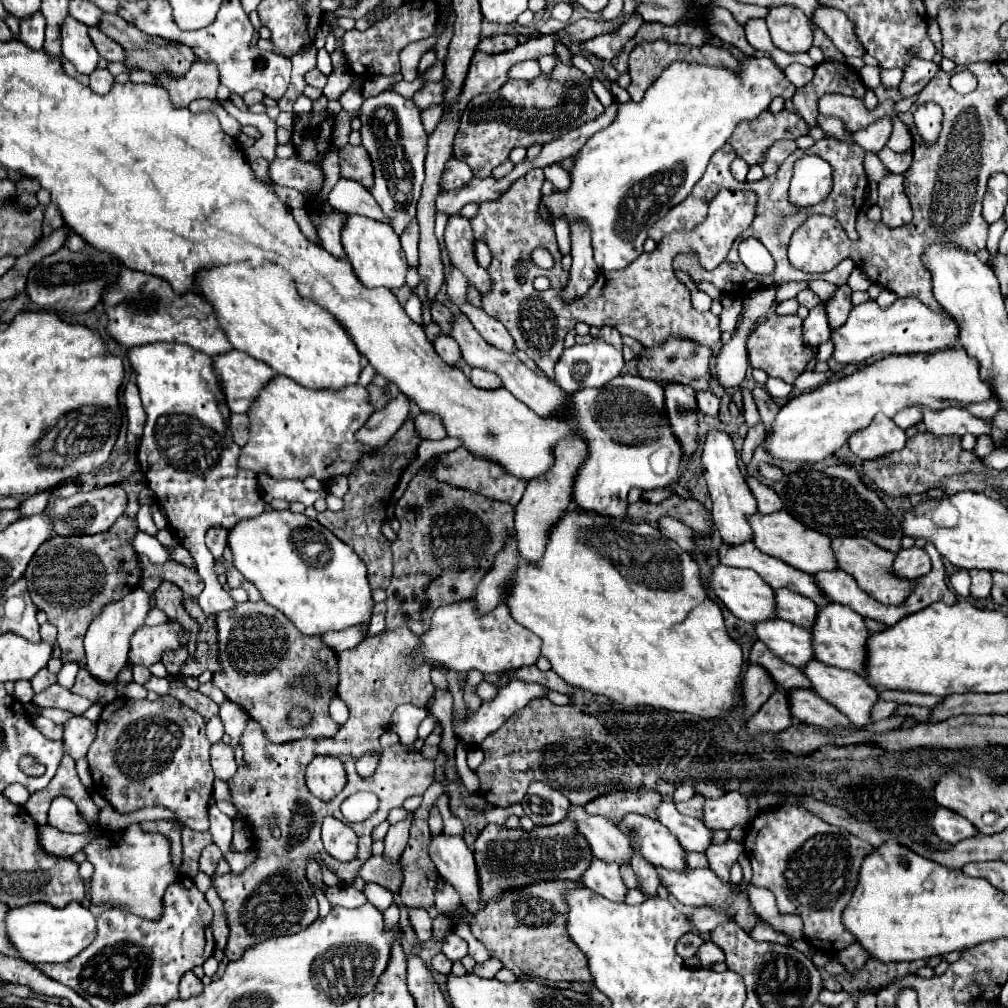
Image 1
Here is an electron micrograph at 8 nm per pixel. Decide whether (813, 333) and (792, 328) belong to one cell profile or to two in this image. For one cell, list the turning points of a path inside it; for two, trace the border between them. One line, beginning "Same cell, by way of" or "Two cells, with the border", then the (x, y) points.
Two cells, with the border (803, 321), (802, 334), (805, 347), (810, 347), (816, 350)

